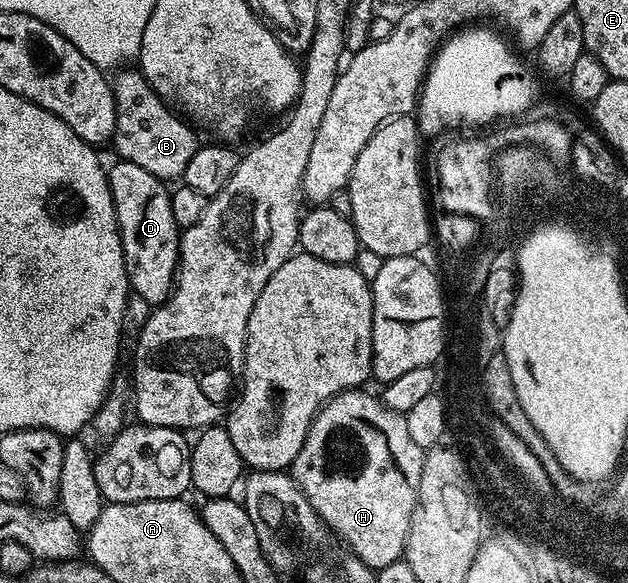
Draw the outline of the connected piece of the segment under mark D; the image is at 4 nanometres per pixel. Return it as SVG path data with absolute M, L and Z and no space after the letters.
M116 159L114 163L115 165L107 168L107 181L117 214L119 237L131 290L147 306L158 306L170 296L175 282L175 270L179 266L181 229L173 214L171 194L168 185L149 174L149 170L141 170L141 166L133 166L133 162L128 160Z

